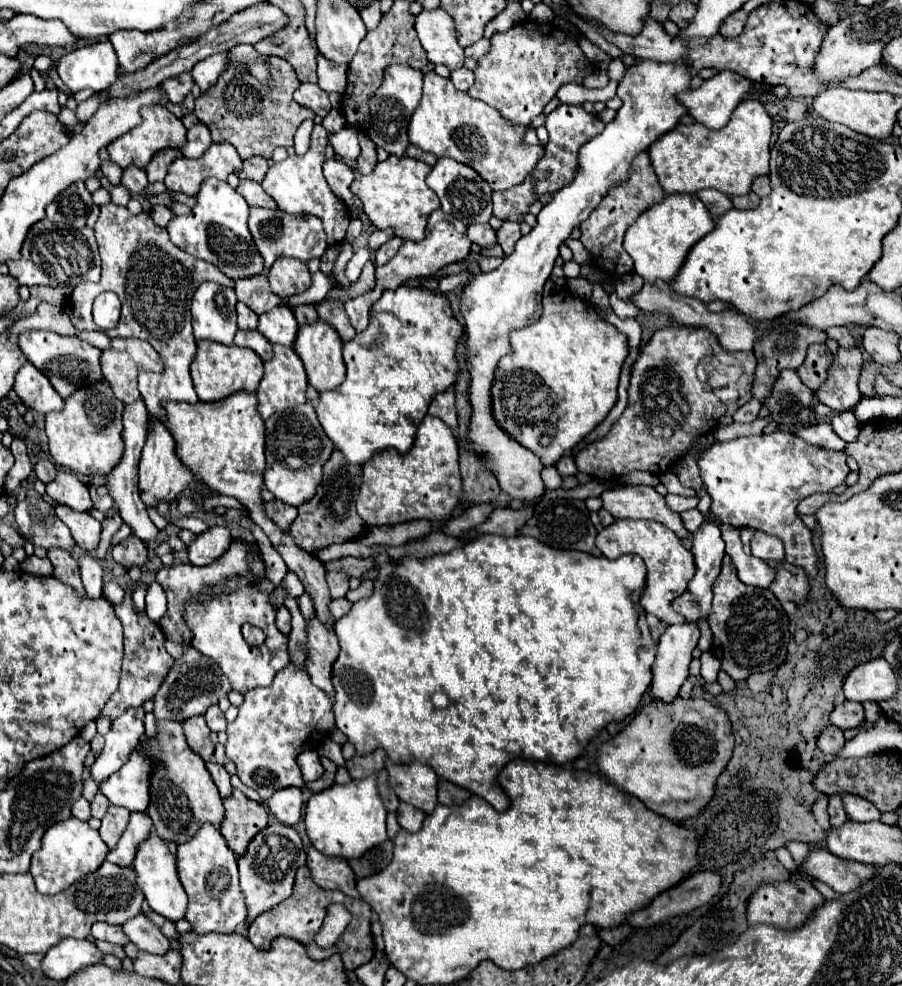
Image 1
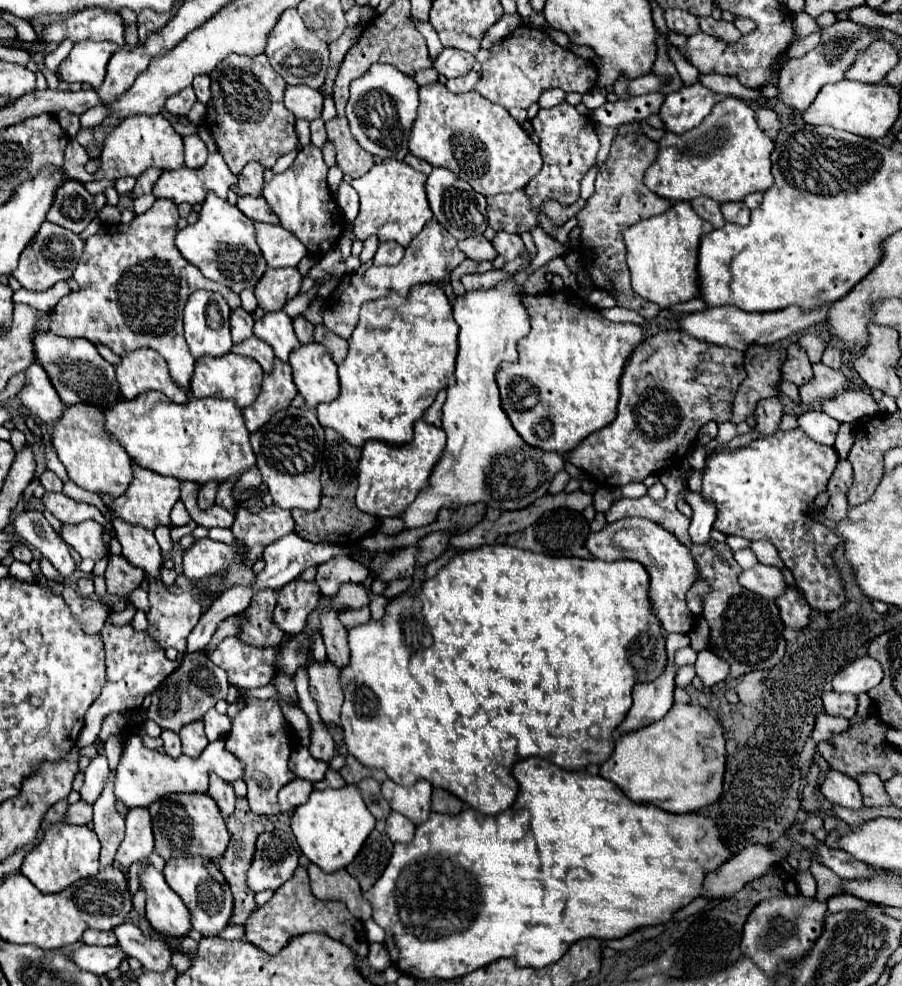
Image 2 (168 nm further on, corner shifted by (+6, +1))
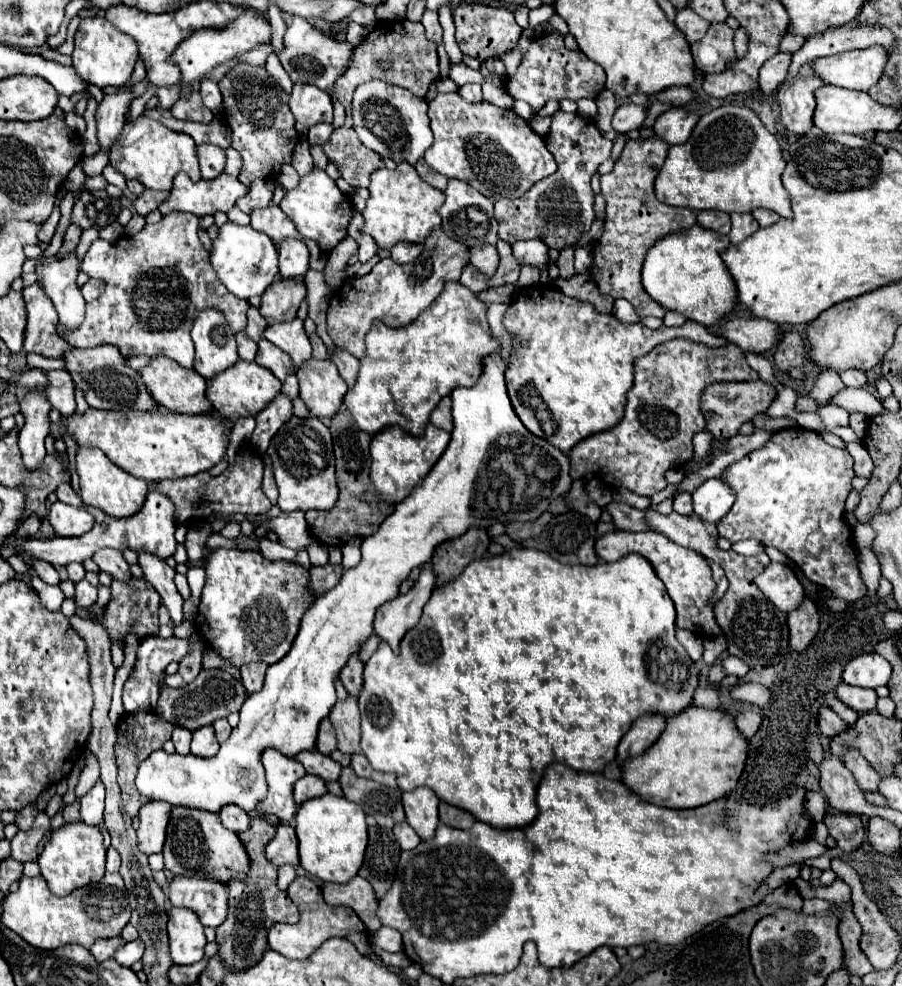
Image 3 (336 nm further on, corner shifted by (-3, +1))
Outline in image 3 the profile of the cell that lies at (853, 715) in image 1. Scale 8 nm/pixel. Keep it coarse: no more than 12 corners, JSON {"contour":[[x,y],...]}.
{"contour":[[846,683],[836,697],[858,713],[876,709],[876,691]]}

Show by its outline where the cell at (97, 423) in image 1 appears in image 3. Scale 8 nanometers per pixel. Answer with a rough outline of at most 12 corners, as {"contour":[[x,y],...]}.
{"contour":[[80,445],[84,503],[134,515],[150,489],[98,447]]}

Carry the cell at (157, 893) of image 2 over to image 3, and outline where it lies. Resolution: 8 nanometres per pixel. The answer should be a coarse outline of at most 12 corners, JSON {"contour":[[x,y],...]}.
{"contour":[[192,909],[168,911],[176,965],[204,957],[204,927]]}

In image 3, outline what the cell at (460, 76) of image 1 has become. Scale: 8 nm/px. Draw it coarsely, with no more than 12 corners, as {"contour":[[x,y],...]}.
{"contour":[[478,83],[462,85],[460,93],[466,101],[482,101]]}

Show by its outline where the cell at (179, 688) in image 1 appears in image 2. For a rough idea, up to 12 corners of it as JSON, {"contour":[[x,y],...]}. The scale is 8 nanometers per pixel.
{"contour":[[205,653],[153,693],[147,719],[179,731],[227,699],[227,673]]}

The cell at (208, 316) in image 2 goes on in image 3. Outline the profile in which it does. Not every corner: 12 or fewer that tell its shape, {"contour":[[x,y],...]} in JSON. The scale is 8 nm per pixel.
{"contour":[[202,309],[192,327],[194,369],[210,379],[238,361],[220,309]]}

